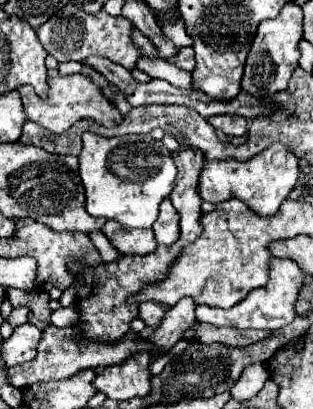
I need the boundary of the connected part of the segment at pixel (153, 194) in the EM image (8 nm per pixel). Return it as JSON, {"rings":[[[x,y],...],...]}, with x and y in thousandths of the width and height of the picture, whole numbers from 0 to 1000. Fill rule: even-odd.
{"rings":[[[297,323],[265,328],[252,425],[272,455],[272,504],[291,528],[374,538],[399,557],[482,557],[508,528],[508,499],[546,474],[565,406],[546,367],[482,328],[399,328],[335,337]]]}

